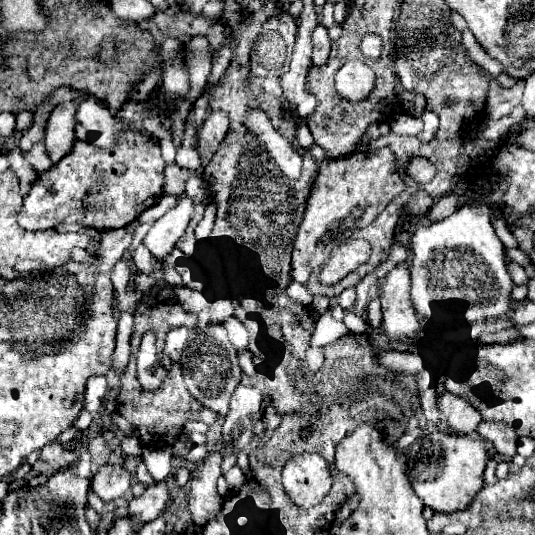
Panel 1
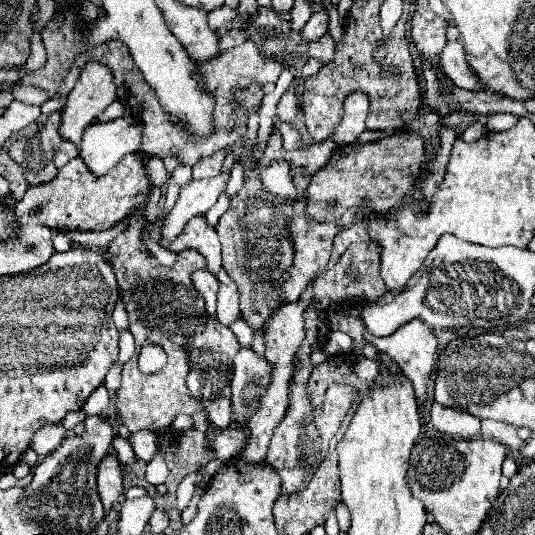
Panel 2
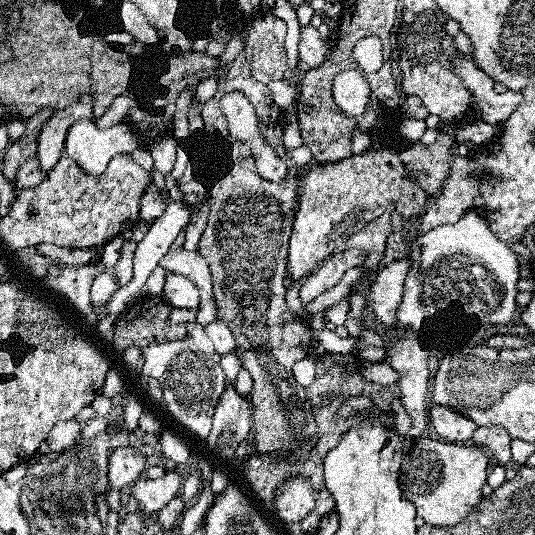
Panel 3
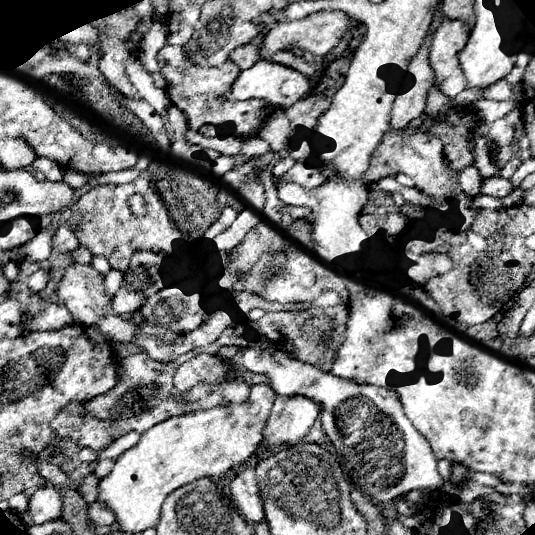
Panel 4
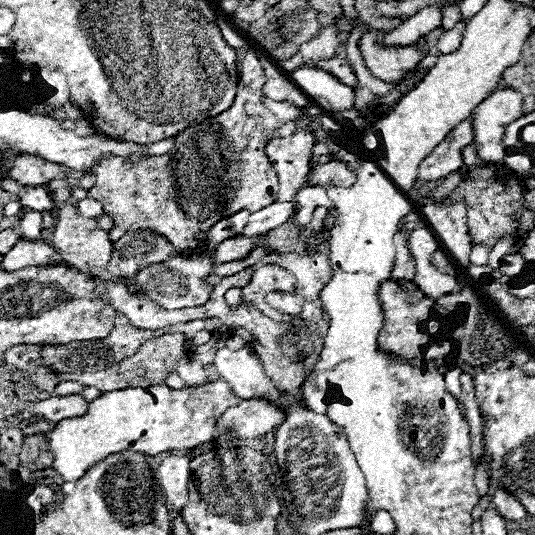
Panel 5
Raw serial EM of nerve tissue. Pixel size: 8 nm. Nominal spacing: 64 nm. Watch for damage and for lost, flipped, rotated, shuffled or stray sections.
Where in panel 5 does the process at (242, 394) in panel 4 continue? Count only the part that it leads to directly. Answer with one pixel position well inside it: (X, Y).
(191, 374)

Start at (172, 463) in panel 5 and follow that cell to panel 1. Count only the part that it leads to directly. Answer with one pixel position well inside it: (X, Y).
(462, 418)

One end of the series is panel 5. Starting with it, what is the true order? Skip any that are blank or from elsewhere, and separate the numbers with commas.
5, 4, 2, 3, 1

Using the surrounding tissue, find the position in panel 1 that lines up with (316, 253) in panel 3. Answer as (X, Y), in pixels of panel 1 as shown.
(325, 244)

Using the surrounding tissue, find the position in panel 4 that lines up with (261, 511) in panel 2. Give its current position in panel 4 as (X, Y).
(66, 391)

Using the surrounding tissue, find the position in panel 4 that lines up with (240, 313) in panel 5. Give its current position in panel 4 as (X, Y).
(254, 317)

